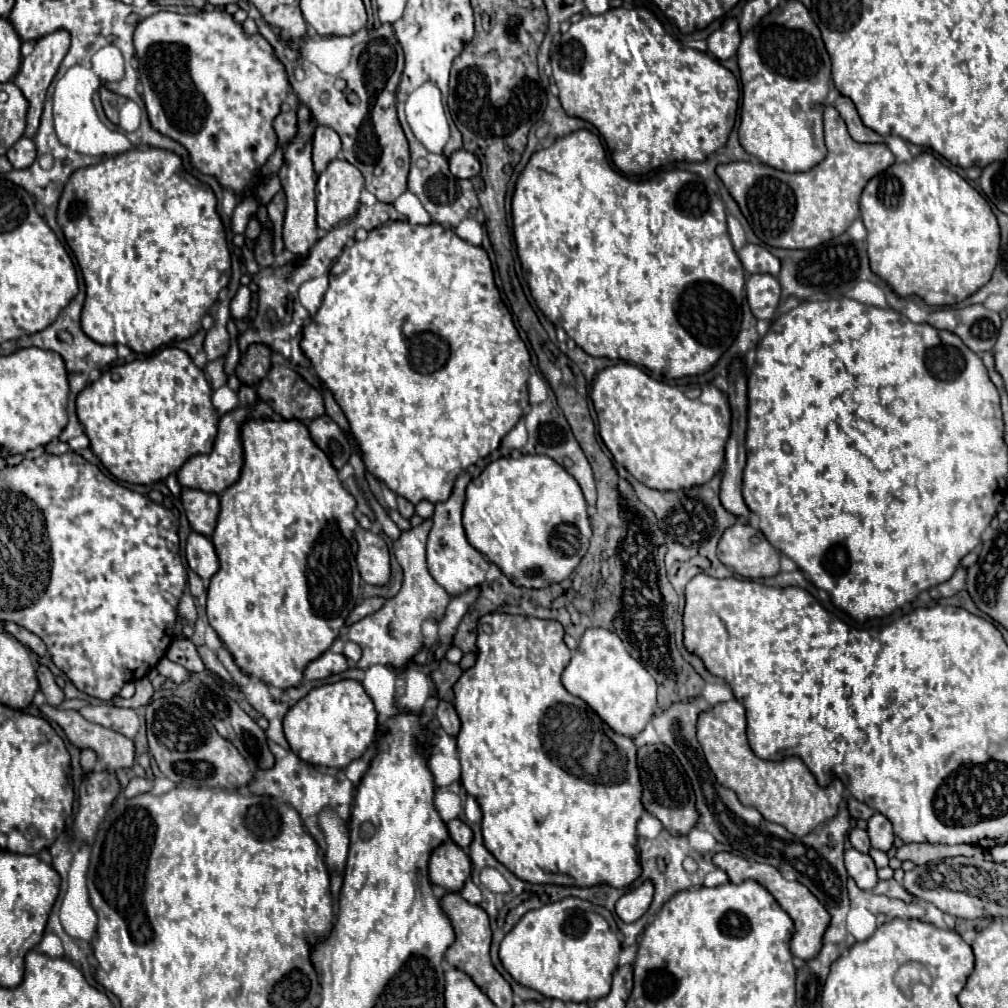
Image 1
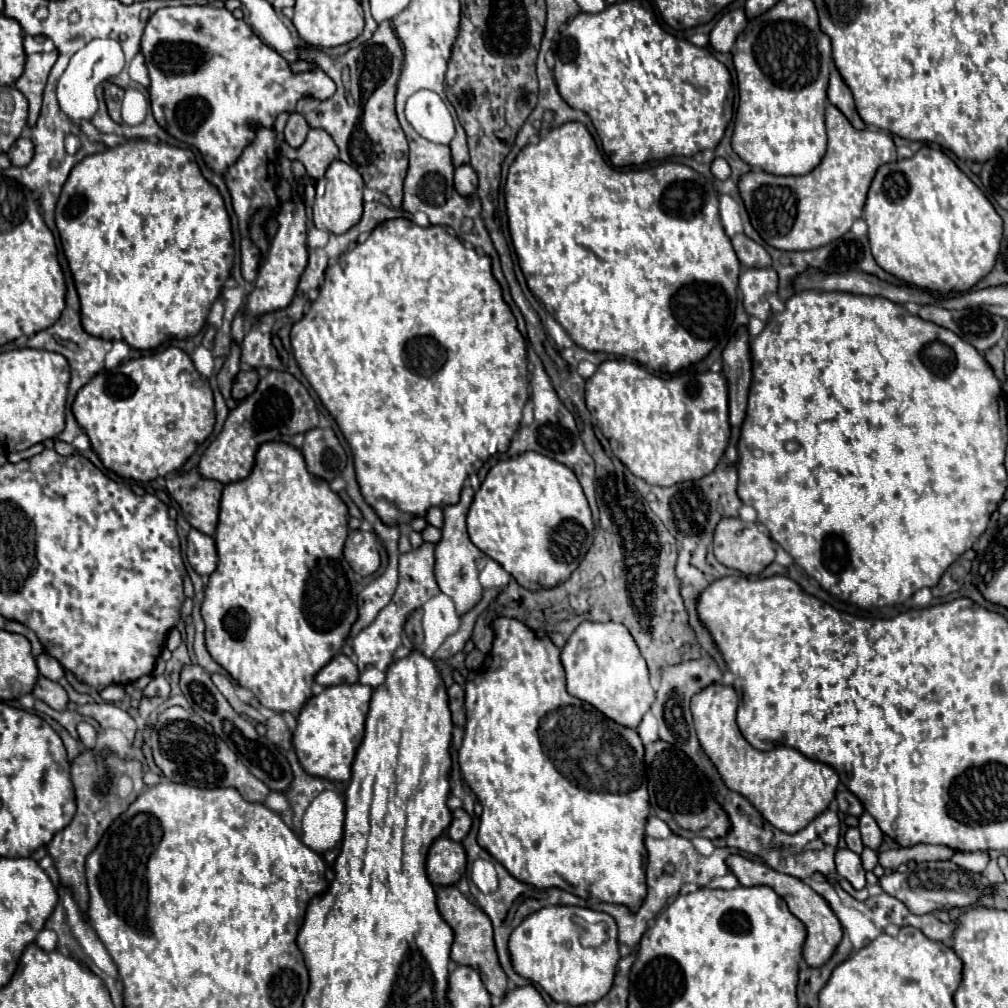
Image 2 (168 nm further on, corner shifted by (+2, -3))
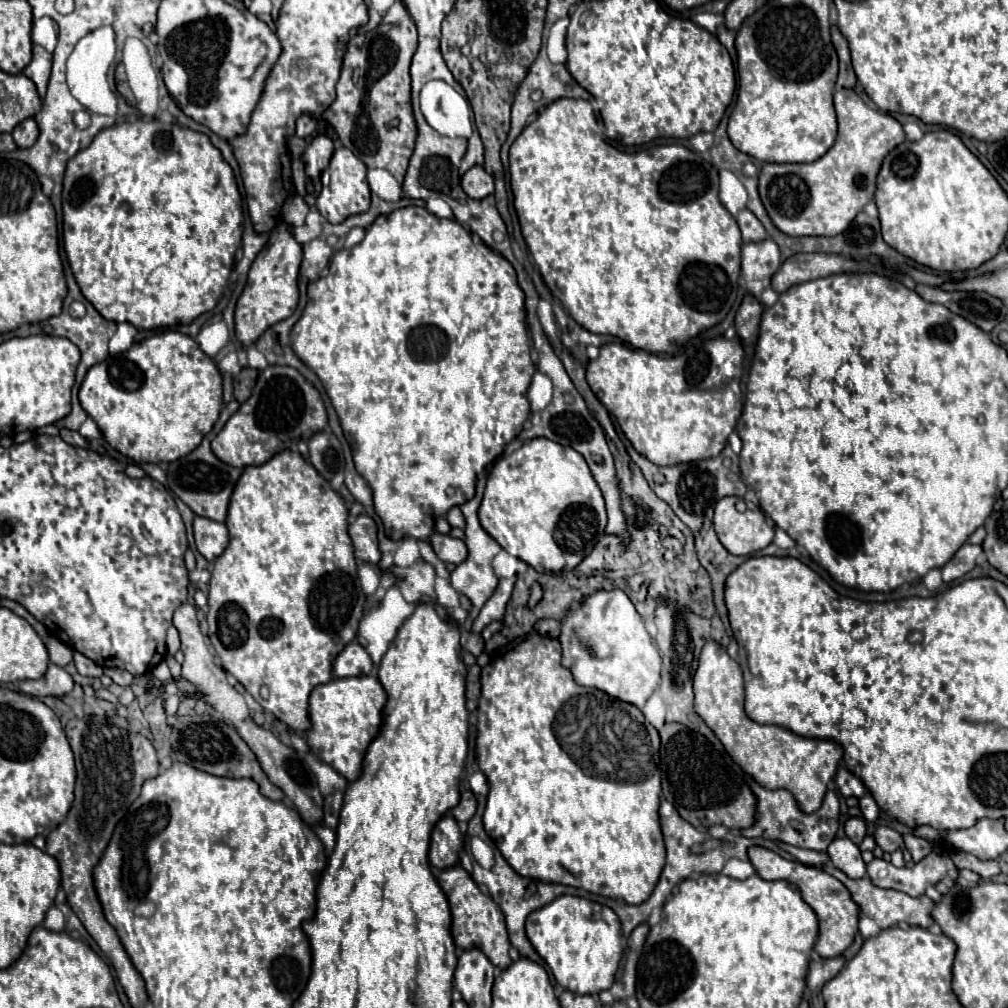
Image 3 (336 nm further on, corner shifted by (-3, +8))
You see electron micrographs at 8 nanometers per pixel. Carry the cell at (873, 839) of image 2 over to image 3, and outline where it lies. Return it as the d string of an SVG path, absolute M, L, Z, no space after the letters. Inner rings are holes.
M869 793L859 801L859 809L861 809L863 817L865 817L869 823L875 823L875 821L877 821L877 817L879 817L879 807L877 807L875 799L873 799Z

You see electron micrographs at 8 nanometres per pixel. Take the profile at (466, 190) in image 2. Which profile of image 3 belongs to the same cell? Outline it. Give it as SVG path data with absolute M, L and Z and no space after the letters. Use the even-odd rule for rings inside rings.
M481 165L471 167L461 177L461 185L463 185L463 191L471 199L483 199L483 197L487 197L487 195L493 193L493 177Z

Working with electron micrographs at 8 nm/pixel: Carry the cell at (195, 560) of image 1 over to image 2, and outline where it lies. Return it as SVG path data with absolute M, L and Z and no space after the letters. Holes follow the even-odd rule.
M190 530L188 534L188 550L186 550L190 566L200 576L210 576L216 570L218 556L216 556L216 544L212 536L202 534L200 530Z

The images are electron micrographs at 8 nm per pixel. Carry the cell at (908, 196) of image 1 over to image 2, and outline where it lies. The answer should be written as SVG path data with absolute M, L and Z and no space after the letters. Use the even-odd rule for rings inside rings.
M922 146L912 158L876 170L864 206L870 248L876 262L904 282L930 292L966 292L996 262L1002 218L984 192L936 146Z

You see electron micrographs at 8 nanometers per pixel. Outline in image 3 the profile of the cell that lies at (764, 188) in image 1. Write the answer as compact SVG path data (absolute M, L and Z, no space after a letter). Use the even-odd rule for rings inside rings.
M839 89L833 97L837 113L837 141L817 161L803 165L765 163L759 171L759 195L773 225L791 237L839 235L873 199L875 179L885 155L903 139L901 123L889 113L867 107L853 89Z

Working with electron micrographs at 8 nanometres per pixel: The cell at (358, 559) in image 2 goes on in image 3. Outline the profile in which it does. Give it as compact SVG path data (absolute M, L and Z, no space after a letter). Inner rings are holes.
M359 515L349 525L349 537L353 541L355 557L363 563L377 565L381 559L381 549L377 541L377 525L369 515Z

